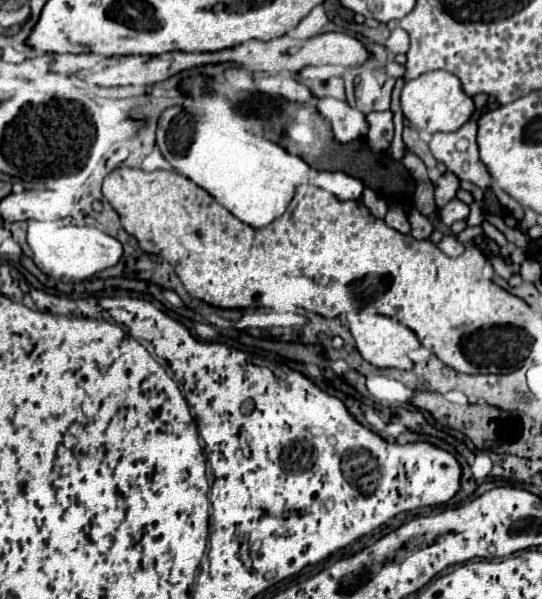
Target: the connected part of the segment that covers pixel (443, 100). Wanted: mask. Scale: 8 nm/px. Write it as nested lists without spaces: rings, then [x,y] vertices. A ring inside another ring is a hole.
[[[434,70],[426,72],[414,80],[408,80],[400,94],[400,106],[404,112],[404,118],[414,128],[424,128],[428,132],[454,132],[458,130],[474,112],[474,102],[462,92],[460,80],[446,72],[446,70]]]

